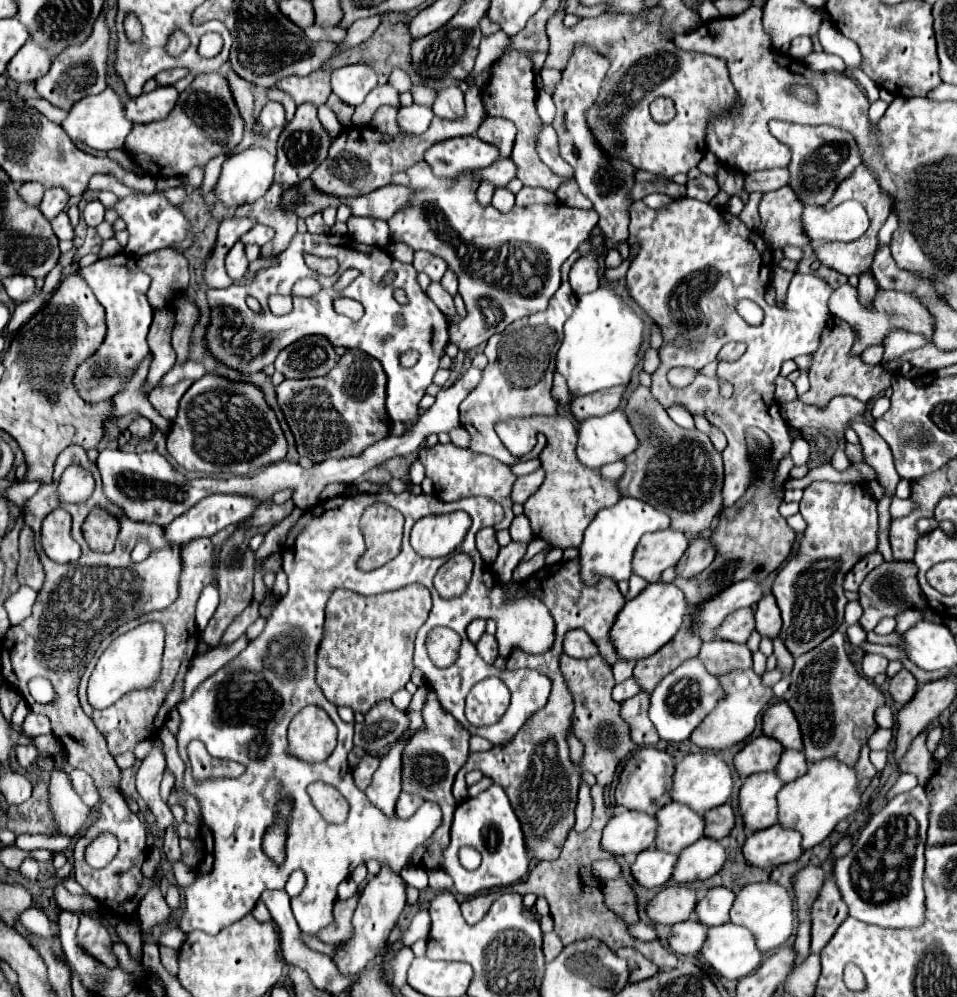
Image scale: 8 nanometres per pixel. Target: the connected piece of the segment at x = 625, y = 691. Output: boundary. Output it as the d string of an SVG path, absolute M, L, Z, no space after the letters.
M627 678L625 682L615 684L615 688L613 688L613 700L615 700L615 702L623 702L623 700L627 700L627 698L635 696L639 690L641 690L641 688L639 688L637 680Z

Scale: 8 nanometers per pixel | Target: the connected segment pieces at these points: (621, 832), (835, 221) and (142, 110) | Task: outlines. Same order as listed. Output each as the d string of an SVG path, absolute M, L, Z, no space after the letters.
M623 810L615 814L603 828L601 844L613 856L639 854L653 846L657 836L655 816L647 816L635 810Z
M847 200L835 208L825 208L819 204L809 204L803 210L805 234L825 240L857 240L867 228L867 212L857 200Z
M159 86L153 92L143 92L127 102L127 118L133 122L157 122L165 120L175 108L179 92L175 86Z

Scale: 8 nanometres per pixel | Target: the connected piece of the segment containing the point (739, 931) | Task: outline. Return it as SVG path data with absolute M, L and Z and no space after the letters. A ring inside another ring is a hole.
M731 922L707 930L707 942L701 954L727 980L745 978L761 964L755 936L751 936L747 928Z

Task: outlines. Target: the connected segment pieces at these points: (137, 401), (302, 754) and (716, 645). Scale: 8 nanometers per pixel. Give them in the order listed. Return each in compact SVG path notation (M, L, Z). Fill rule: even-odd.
M149 354L147 360L143 360L143 364L137 368L137 372L135 372L135 376L131 378L131 382L127 384L127 388L125 388L119 396L113 398L113 400L115 400L115 408L119 408L119 410L115 410L117 416L113 416L113 418L127 416L127 414L131 414L131 412L135 412L135 414L141 414L141 416L149 418L159 432L167 434L171 422L169 422L167 418L163 418L163 416L149 404L149 396L143 392L143 384L147 382L147 374L149 374L151 362L153 362L153 356Z
M321 708L301 710L289 724L289 752L305 762L323 762L337 744L337 728Z
M727 640L705 642L699 652L699 660L711 674L725 674L733 668L751 668L751 650L745 644L735 644Z

